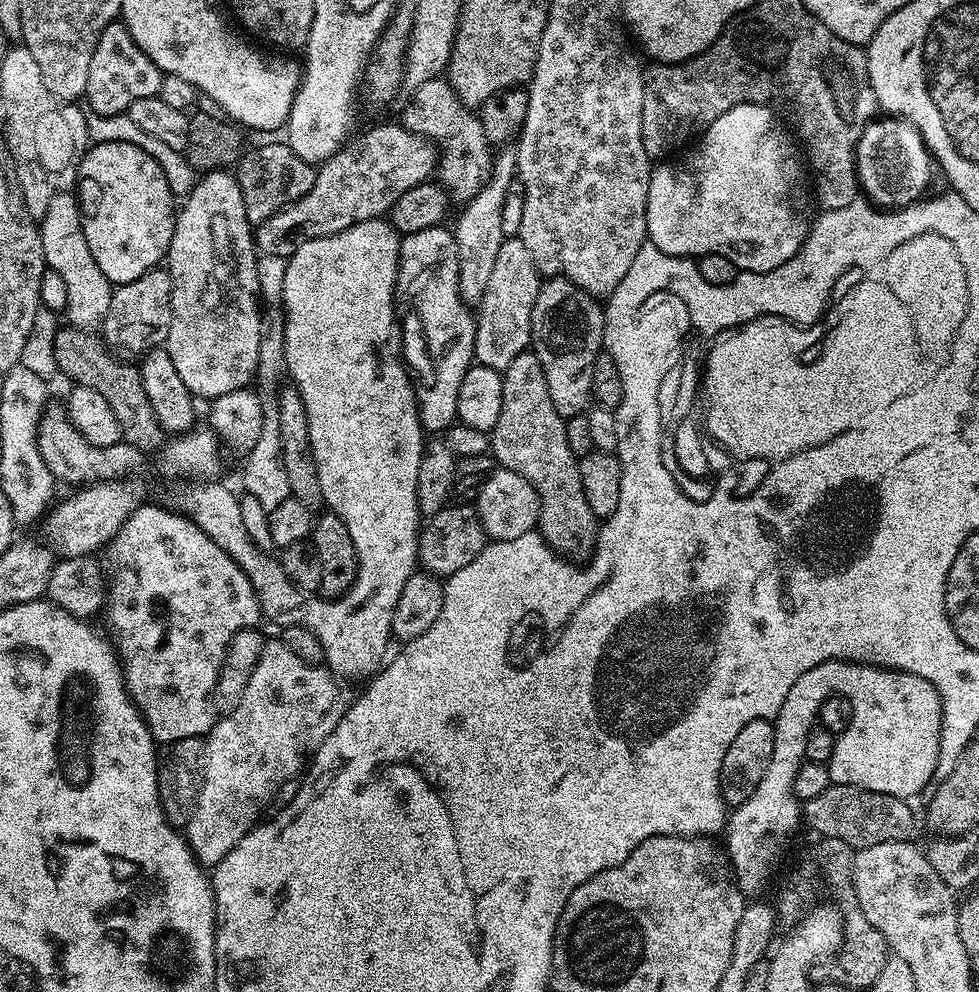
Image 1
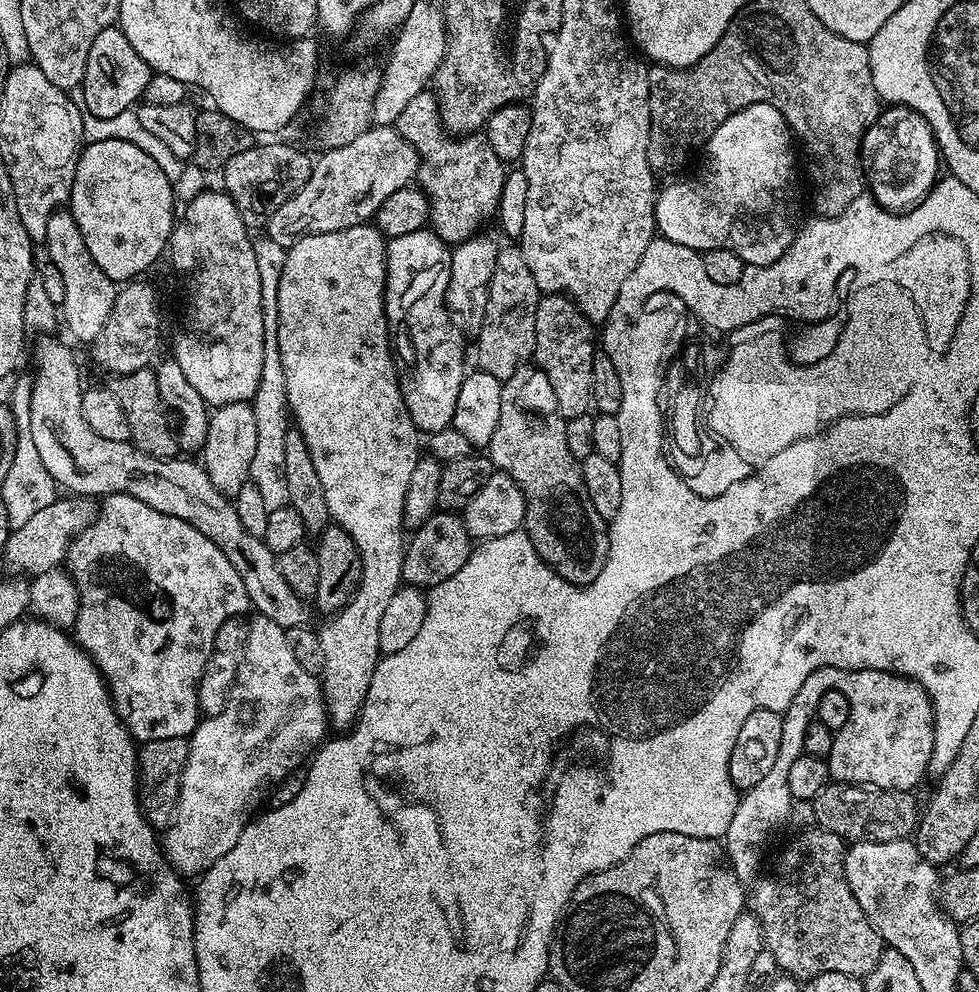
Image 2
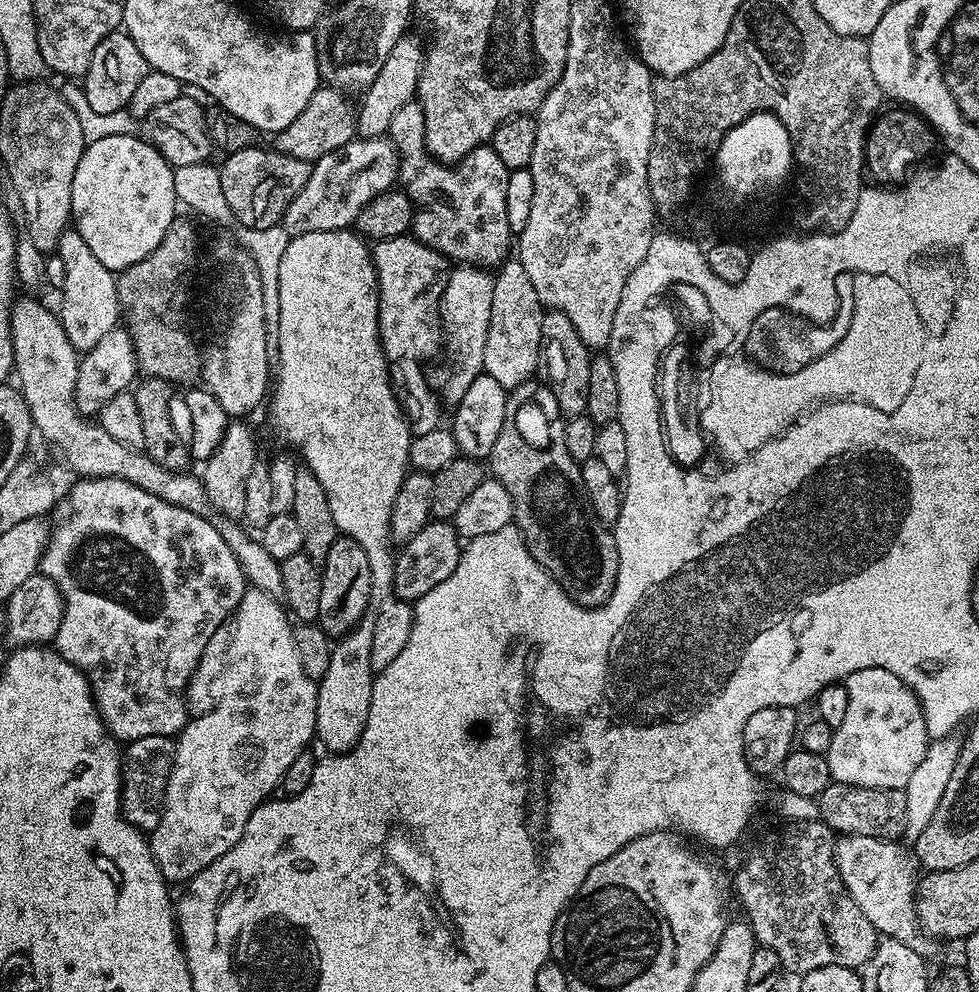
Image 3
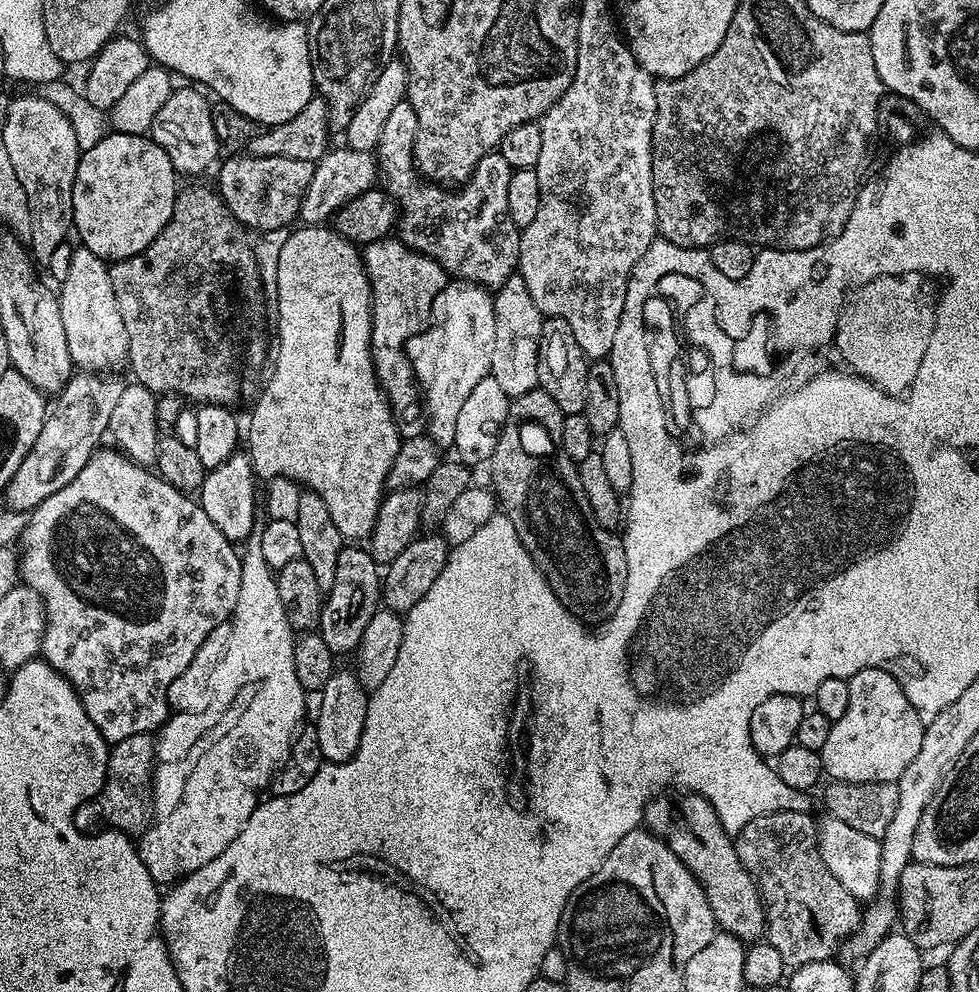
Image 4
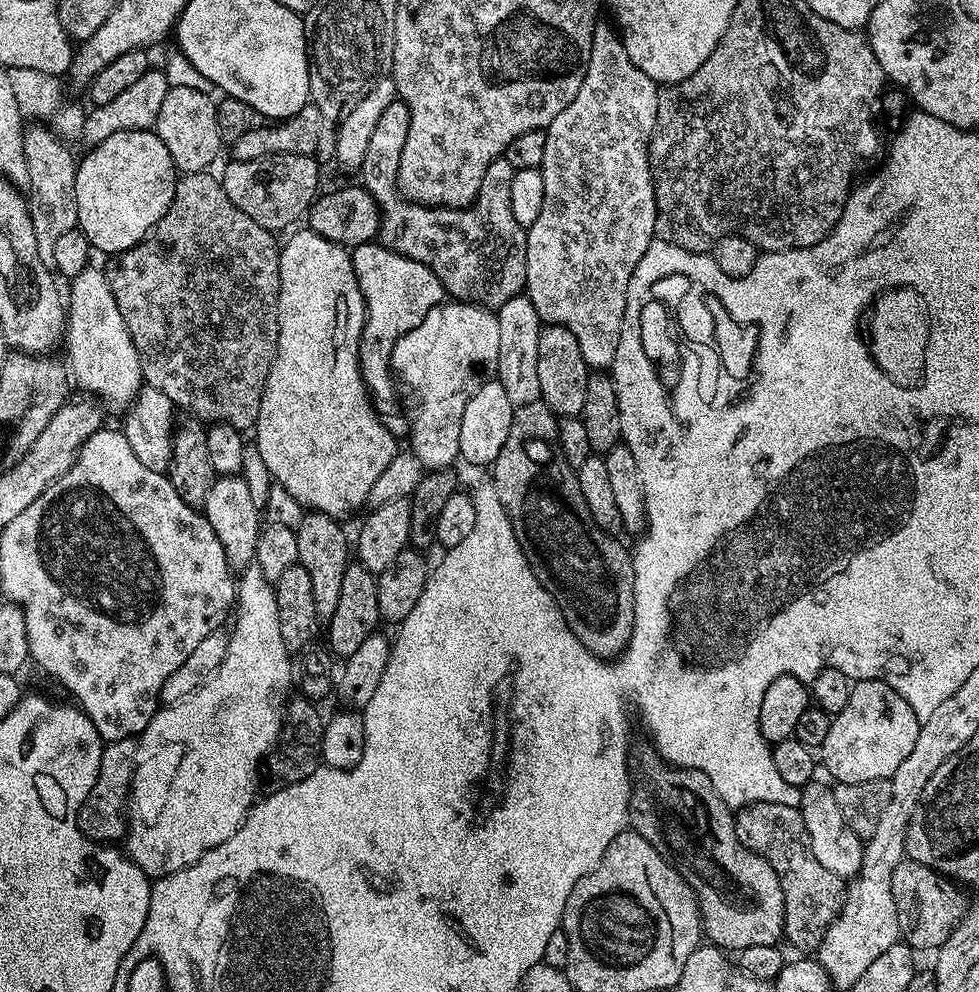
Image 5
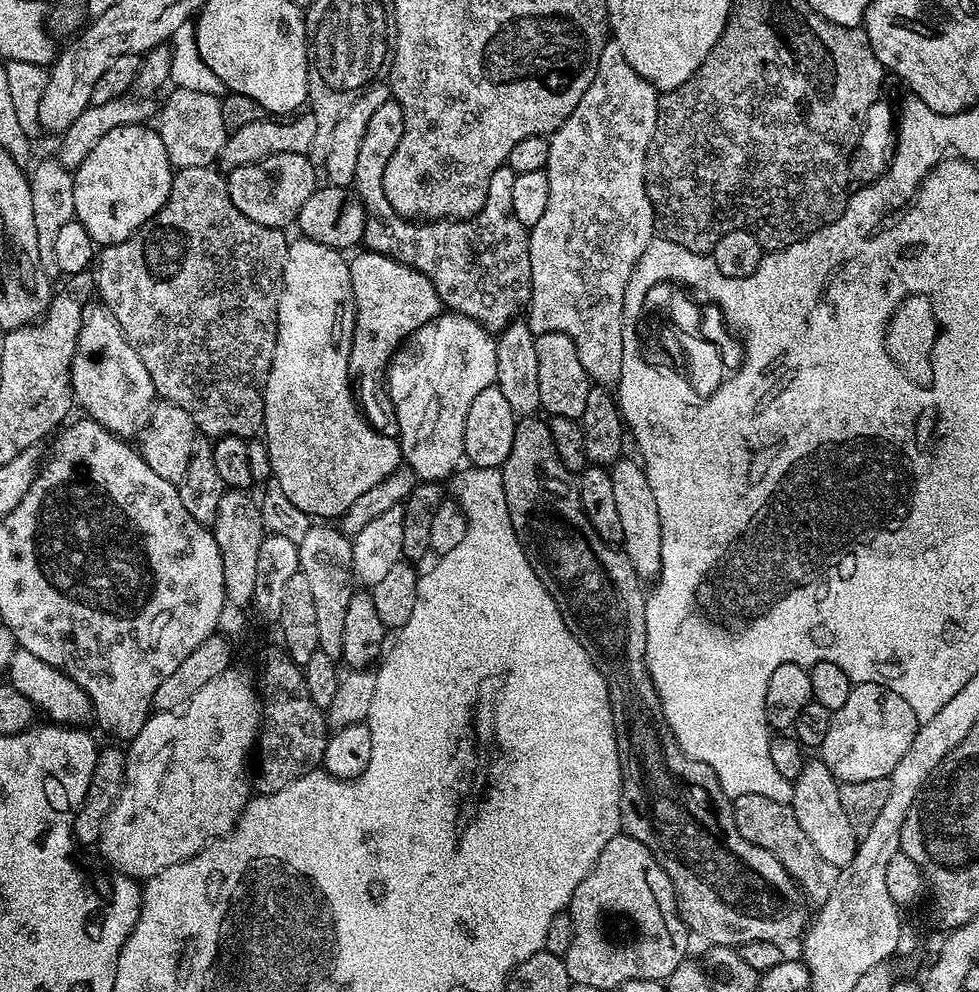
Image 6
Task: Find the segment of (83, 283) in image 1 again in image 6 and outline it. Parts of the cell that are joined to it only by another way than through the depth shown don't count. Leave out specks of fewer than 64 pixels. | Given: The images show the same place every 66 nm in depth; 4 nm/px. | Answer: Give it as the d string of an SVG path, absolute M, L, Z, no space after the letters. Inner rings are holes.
M97 306L84 317L84 325L78 334L78 346L72 363L72 395L75 403L85 408L87 415L107 431L121 438L132 438L143 429L148 422L148 414L152 405L157 403L158 393L150 378L150 370L142 366L142 358L130 346L130 342L122 334L118 322L108 312L107 308Z

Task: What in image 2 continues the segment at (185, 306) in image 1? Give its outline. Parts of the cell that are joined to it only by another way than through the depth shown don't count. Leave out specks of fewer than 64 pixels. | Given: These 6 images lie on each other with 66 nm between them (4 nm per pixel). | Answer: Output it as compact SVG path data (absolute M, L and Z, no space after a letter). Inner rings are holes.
M200 190L200 191L197 191L197 192L200 192L200 193L198 193L198 194L197 194L197 196L196 196L196 197L194 197L194 198L193 198L193 200L192 200L192 201L190 201L190 202L189 202L189 204L188 204L188 209L186 209L186 210L185 210L185 212L184 212L184 221L182 221L182 222L181 222L181 224L180 224L180 221L179 221L179 223L177 223L177 224L176 224L176 225L175 225L175 227L173 227L173 230L172 230L172 239L171 239L171 241L170 241L170 256L171 256L171 252L172 252L172 264L173 264L173 266L174 266L174 267L176 267L176 268L177 268L177 270L178 270L178 271L180 271L180 272L181 272L181 274L182 274L182 275L184 275L184 276L188 276L188 317L186 317L186 318L185 318L185 320L184 320L184 324L185 324L185 326L186 326L186 327L188 327L188 329L186 329L186 330L185 330L185 332L184 332L184 333L182 333L182 334L181 334L181 336L180 336L180 337L178 337L178 338L177 338L177 340L176 340L176 352L174 352L174 359L175 359L175 360L176 360L176 361L177 361L177 362L178 362L178 366L182 366L182 374L186 374L186 378L187 378L187 379L188 379L188 381L190 381L190 386L194 386L194 390L198 390L198 394L202 394L202 398L203 398L203 399L204 399L204 401L206 401L206 403L208 403L208 404L209 404L209 406L211 406L211 407L212 407L212 408L213 408L213 409L217 409L217 408L220 408L220 407L221 407L221 406L223 406L223 404L233 404L233 403L234 403L234 402L248 402L248 401L251 401L251 399L252 399L252 395L254 395L254 394L255 394L255 392L256 392L256 391L257 391L257 390L258 390L258 378L262 378L262 358L263 358L263 357L264 357L264 327L263 327L263 326L262 326L262 281L260 281L260 279L259 279L259 278L258 278L258 258L257 258L257 257L256 257L256 255L255 255L255 254L254 254L254 240L253 240L253 237L251 237L251 238L250 238L250 237L248 237L248 236L251 236L251 235L250 235L250 229L249 229L249 228L247 228L247 226L246 226L246 225L244 225L244 223L243 223L243 222L242 222L242 214L238 214L238 206L234 206L234 202L233 202L233 201L232 201L232 200L231 200L231 199L230 199L230 197L228 197L228 194L227 194L227 192L225 192L225 191L223 191L223 190L217 190L217 192L202 192L202 191L206 191L206 190Z

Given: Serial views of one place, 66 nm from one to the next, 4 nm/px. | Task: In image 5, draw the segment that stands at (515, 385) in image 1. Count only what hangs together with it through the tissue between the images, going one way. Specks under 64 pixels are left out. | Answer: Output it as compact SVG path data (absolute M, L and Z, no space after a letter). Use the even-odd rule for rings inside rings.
M543 400L533 404L519 405L512 413L510 434L498 453L498 458L490 466L490 482L496 488L498 498L514 526L514 534L534 570L538 582L552 595L560 607L564 621L570 630L586 646L601 658L615 658L628 647L632 636L632 623L636 620L636 596L634 594L634 566L632 552L624 549L617 537L604 532L592 521L586 498L578 490L576 470L564 460L559 447L551 439L555 437L558 417L550 411Z

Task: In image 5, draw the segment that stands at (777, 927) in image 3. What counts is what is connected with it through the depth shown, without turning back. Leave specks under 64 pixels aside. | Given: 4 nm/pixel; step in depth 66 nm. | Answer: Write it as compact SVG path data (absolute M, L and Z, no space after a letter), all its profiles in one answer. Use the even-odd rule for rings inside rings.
M758 802L747 804L745 808L735 813L736 833L738 842L758 854L770 864L774 874L778 874L780 885L784 891L784 934L783 939L789 940L796 948L819 949L826 930L831 926L832 920L840 911L842 903L841 877L830 874L818 858L814 858L814 850L810 846L810 834L806 834L806 822L802 818L799 808L782 806L778 802Z

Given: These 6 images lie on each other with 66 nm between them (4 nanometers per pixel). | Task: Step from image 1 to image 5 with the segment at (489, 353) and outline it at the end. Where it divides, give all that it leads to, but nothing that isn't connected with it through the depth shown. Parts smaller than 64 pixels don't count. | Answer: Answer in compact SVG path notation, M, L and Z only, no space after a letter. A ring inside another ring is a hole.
M526 294L510 298L497 312L498 318L498 362L494 369L502 390L506 390L513 406L533 404L540 399L538 386L538 338L542 322L534 302Z

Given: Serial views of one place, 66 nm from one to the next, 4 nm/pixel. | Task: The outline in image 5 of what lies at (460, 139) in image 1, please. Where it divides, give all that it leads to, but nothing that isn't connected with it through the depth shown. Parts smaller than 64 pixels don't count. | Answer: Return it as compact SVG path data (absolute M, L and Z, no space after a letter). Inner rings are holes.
M397 98L394 102L390 102L390 106L386 106L386 110L382 113L381 118L376 125L376 129L374 130L374 134L370 137L370 143L366 150L366 158L362 161L362 166L358 173L359 183L373 196L380 207L379 243L383 244L385 248L389 248L398 254L402 254L406 258L414 258L414 262L422 262L426 266L430 266L430 270L434 270L438 282L442 282L445 293L447 293L453 301L466 304L480 304L484 308L499 310L506 302L510 302L510 298L519 296L525 291L526 238L528 237L528 234L518 222L518 218L514 218L514 210L510 206L510 186L514 182L516 169L510 166L510 162L506 162L502 158L490 162L490 166L486 166L486 175L482 178L482 186L478 190L474 202L469 204L467 208L428 208L425 204L414 204L411 200L405 200L404 197L400 195L398 182L396 181L398 162L402 162L402 146L406 146L406 134L410 134L410 110L400 101L400 99Z

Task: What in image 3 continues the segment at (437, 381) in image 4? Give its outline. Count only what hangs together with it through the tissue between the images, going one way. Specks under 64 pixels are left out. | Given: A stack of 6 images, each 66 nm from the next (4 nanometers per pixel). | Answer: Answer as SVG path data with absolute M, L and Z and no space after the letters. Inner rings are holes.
M456 266L449 271L440 299L442 344L448 348L448 369L438 384L438 395L445 405L462 402L470 382L484 372L486 334L490 326L490 302L494 302L494 276L483 266Z

